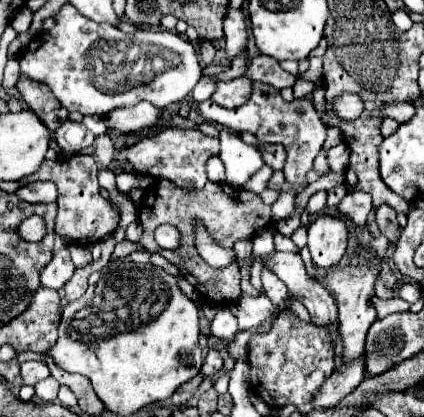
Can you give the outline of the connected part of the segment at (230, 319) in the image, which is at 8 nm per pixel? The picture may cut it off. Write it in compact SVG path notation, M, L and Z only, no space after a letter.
M226 306L220 308L218 314L214 316L214 320L210 322L210 334L216 338L224 338L224 340L232 340L238 334L236 318L232 316L232 312Z

